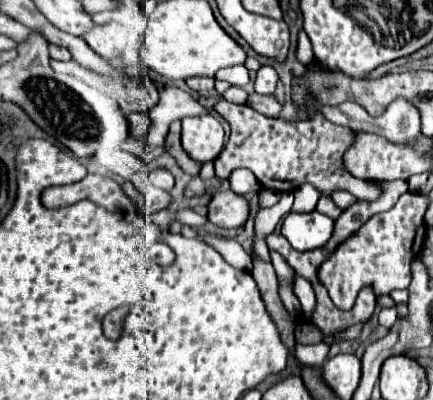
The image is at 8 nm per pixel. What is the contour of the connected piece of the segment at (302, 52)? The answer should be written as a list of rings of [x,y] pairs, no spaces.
[[[300,33],[300,43],[298,43],[296,57],[298,57],[298,61],[308,63],[308,65],[310,65],[312,59],[314,59],[314,55],[312,55],[312,45],[310,45],[310,39],[308,39],[306,33]]]

